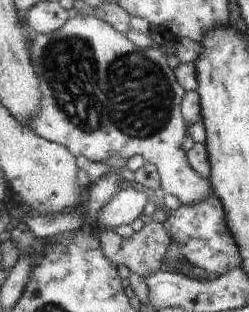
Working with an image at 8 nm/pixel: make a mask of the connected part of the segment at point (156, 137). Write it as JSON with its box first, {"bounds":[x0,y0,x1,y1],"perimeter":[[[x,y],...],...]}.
{"bounds":[32,16,212,205],"perimeter":[[[76,16],[54,33],[32,32],[32,61],[44,93],[40,117],[32,121],[39,136],[67,147],[73,154],[83,155],[91,161],[108,161],[112,155],[130,159],[141,155],[144,161],[155,165],[161,187],[181,205],[196,205],[212,197],[210,180],[202,177],[188,161],[182,143],[186,136],[187,121],[182,113],[185,89],[180,85],[175,70],[168,65],[166,46],[154,45],[141,49],[126,35],[96,16]]]}

